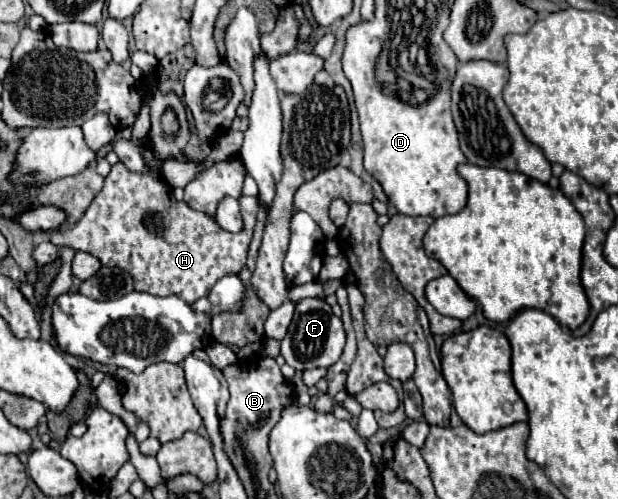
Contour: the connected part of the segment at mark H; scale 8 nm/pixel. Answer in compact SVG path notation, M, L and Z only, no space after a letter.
M117 162L105 178L101 192L97 194L97 198L93 198L91 206L83 214L83 218L67 232L51 232L49 240L55 246L71 246L75 250L89 252L97 256L103 266L115 266L129 272L133 276L137 292L147 292L155 296L175 294L183 302L193 304L195 300L207 296L217 280L221 280L227 274L237 274L245 266L247 248L251 242L251 232L260 204L257 196L241 196L239 204L245 228L238 233L227 232L207 214L189 208L185 202L177 202L173 196L173 188L165 180L159 182L159 178L153 178L149 174L129 172L123 162Z

